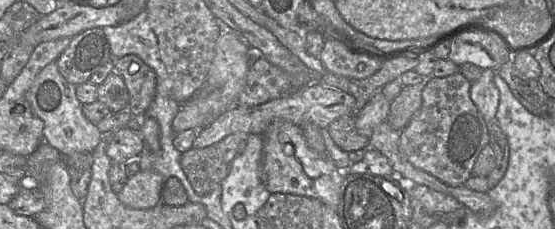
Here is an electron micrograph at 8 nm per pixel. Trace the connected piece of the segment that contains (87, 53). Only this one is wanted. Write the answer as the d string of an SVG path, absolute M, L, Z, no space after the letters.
M92 28L73 37L56 63L67 82L81 85L112 59L110 45L102 28Z

